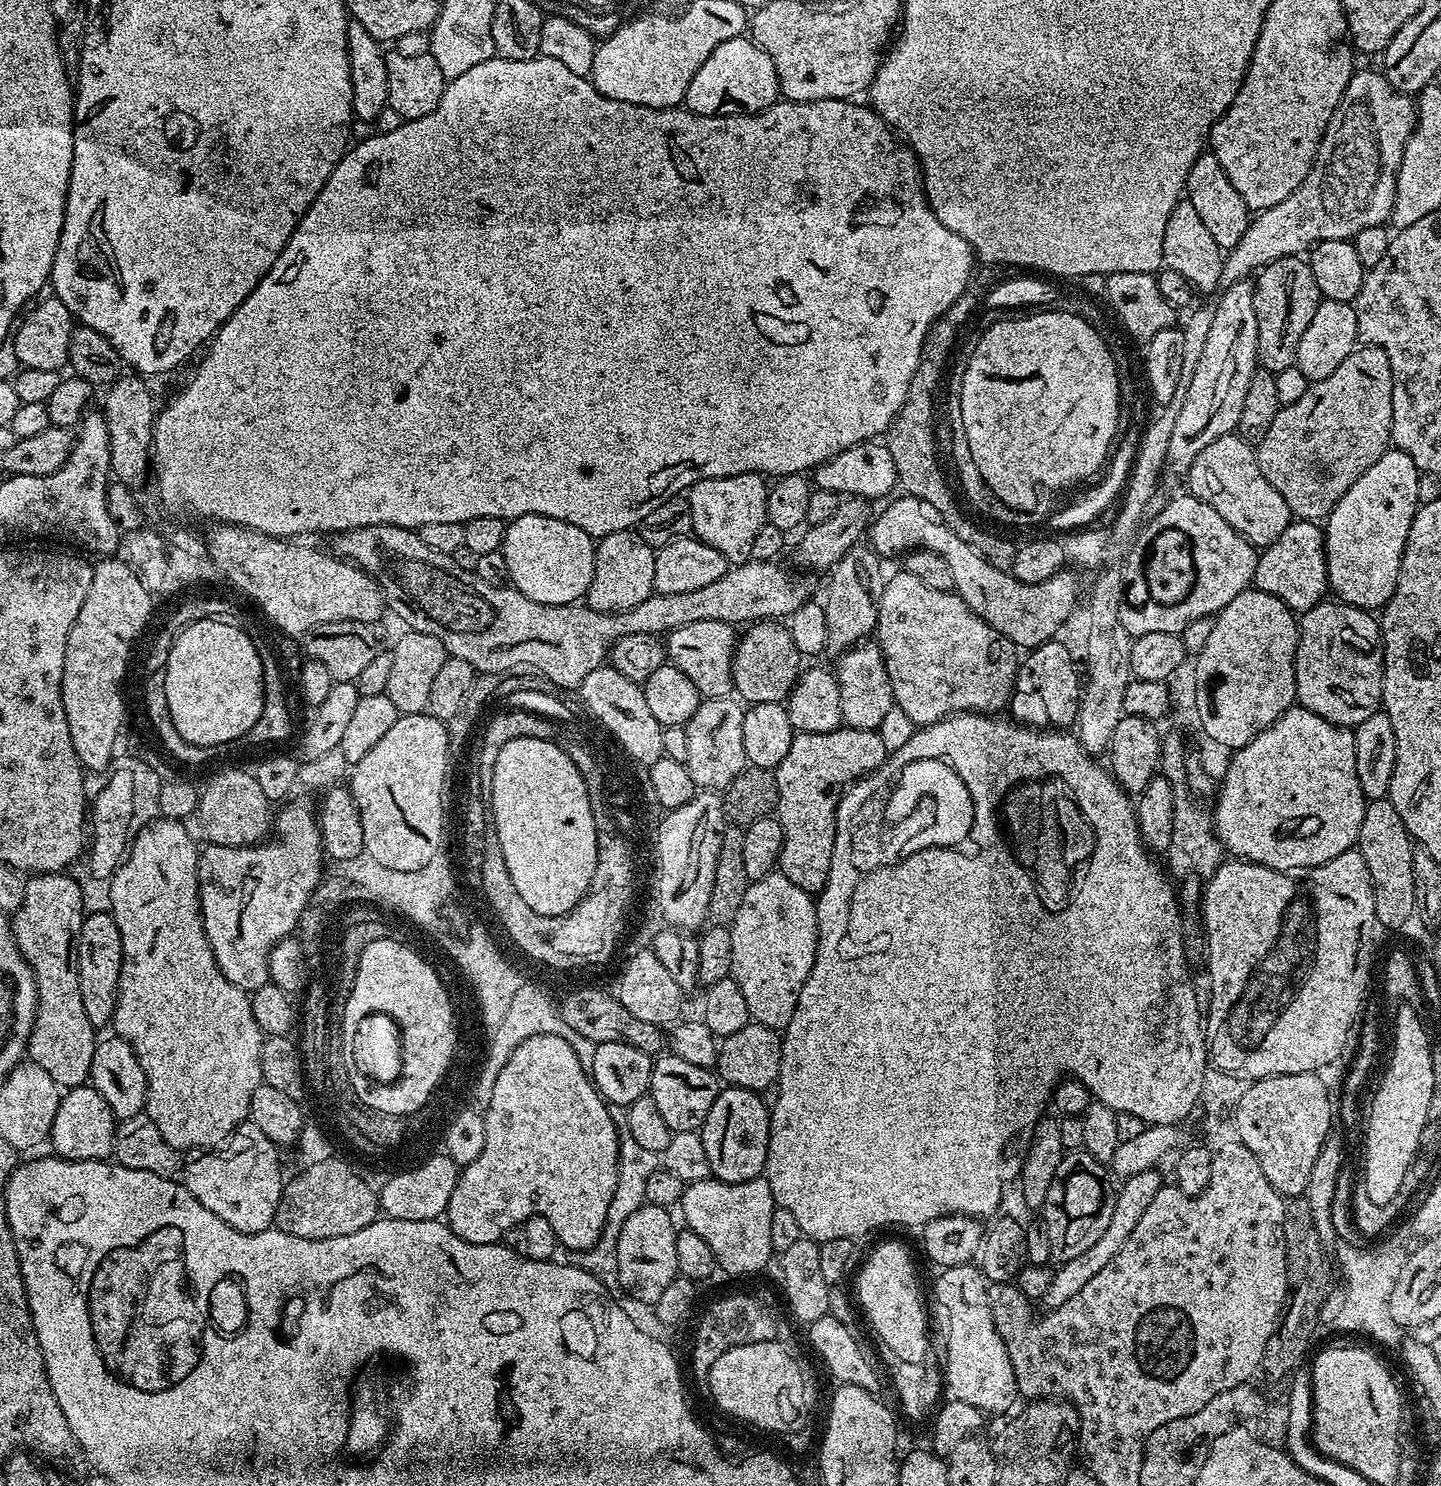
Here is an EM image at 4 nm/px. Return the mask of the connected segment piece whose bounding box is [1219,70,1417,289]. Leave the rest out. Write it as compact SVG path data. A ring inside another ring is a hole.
M1353 71L1302 186L1286 202L1261 209L1249 221L1241 241L1225 255L1220 288L1251 277L1278 258L1303 255L1320 241L1349 240L1371 226L1385 225L1395 206L1396 176L1416 118L1413 97L1397 92L1383 71Z

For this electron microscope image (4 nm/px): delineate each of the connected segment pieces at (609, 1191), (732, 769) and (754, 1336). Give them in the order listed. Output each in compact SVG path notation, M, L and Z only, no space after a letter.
M534 1032L523 1037L517 1048L513 1047L509 1058L502 1066L502 1072L497 1078L497 1082L487 1093L488 1108L483 1109L484 1121L486 1122L486 1146L482 1146L482 1154L474 1158L457 1175L454 1194L450 1194L448 1211L446 1213L446 1223L458 1238L462 1238L471 1244L495 1244L503 1241L504 1235L511 1228L519 1229L531 1216L541 1216L546 1218L554 1228L554 1234L561 1245L573 1248L576 1254L586 1248L592 1248L602 1234L604 1224L607 1222L607 1210L610 1207L611 1199L614 1198L616 1175L618 1174L619 1162L619 1134L616 1124L611 1120L608 1113L609 1105L606 1103L596 1085L592 1083L589 1069L579 1061L578 1054L575 1053L574 1046L566 1038L555 1036L554 1034L542 1034Z
M731 695L713 696L701 699L698 710L683 725L686 730L686 742L690 746L684 765L690 770L697 789L727 790L730 782L742 774L748 759L746 745L742 743L742 718L745 705Z
M724 1296L721 1300L716 1300L704 1312L704 1317L700 1320L700 1325L696 1328L696 1337L692 1340L692 1376L700 1382L707 1381L710 1366L726 1354L726 1350L734 1350L734 1346L750 1346L750 1342L766 1342L776 1340L776 1320L755 1300L752 1296Z

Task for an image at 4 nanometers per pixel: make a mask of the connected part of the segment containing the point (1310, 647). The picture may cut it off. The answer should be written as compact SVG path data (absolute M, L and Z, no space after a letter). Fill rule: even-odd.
M1335 602L1336 604L1328 603L1318 603L1309 612L1303 613L1299 617L1296 634L1296 699L1299 707L1326 718L1332 724L1355 726L1366 722L1366 718L1370 718L1370 714L1381 711L1382 697L1384 695L1384 640L1380 636L1379 619L1369 609L1356 608L1353 604L1345 604L1343 602Z

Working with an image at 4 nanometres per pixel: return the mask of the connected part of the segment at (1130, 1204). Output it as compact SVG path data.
M1150 1170L1142 1171L1141 1174L1136 1174L1127 1177L1122 1183L1118 1191L1114 1213L1110 1219L1110 1223L1106 1228L1106 1232L1102 1233L1092 1248L1087 1248L1084 1253L1064 1263L1061 1263L1052 1273L1050 1287L1046 1290L1043 1298L1043 1305L1047 1309L1054 1309L1062 1305L1063 1302L1068 1302L1070 1298L1078 1294L1083 1286L1086 1286L1090 1279L1098 1274L1107 1262L1114 1258L1115 1254L1121 1250L1126 1244L1126 1239L1130 1238L1130 1234L1134 1232L1134 1227L1138 1226L1138 1221L1145 1214L1147 1206L1154 1200L1155 1194L1163 1187L1164 1180L1161 1180L1159 1171Z

